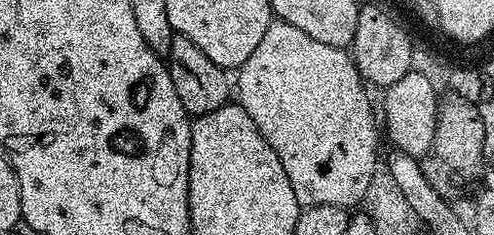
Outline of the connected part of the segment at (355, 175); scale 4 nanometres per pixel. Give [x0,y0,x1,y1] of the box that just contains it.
[234,19,380,210]

